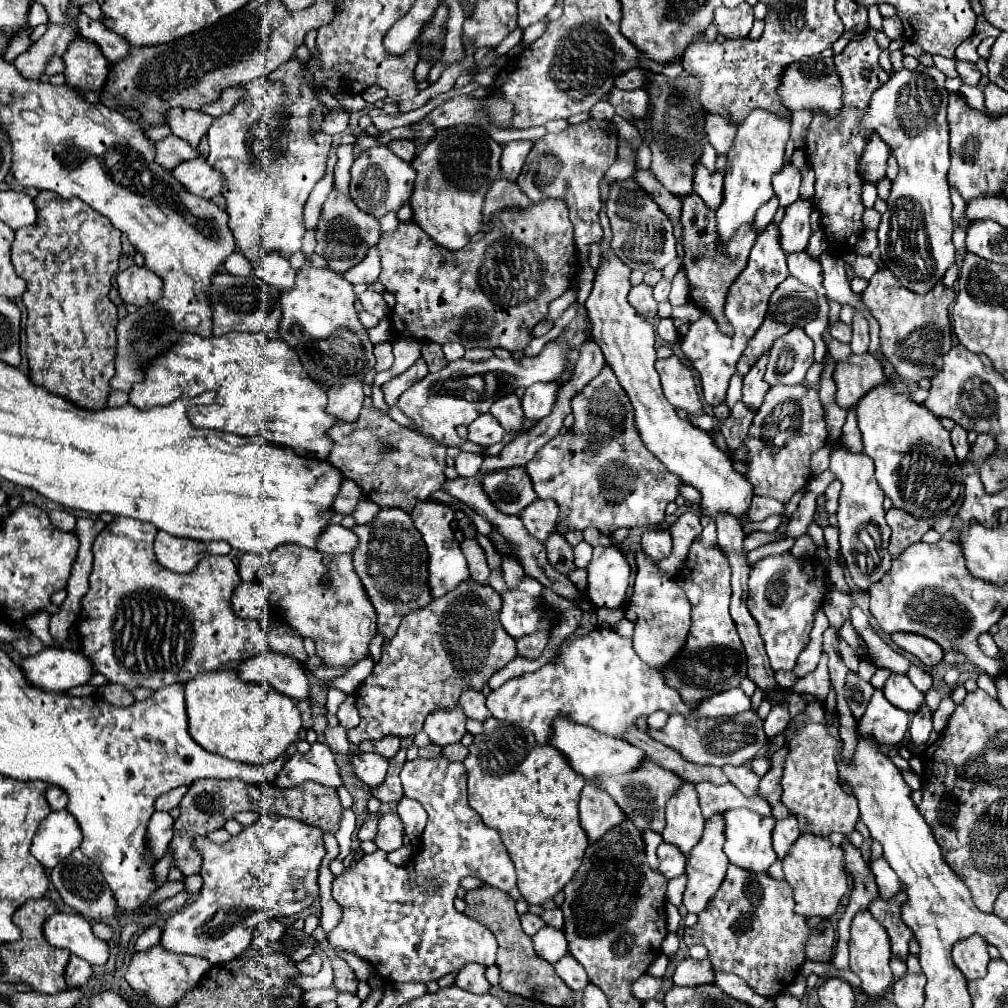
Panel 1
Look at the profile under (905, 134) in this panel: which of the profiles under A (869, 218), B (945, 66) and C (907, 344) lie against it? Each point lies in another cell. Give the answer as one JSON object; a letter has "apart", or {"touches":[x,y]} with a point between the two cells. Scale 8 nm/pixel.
{"A":{"touches":[879,223]},"B":{"touches":[941,71]},"C":{"touches":[907,287]}}

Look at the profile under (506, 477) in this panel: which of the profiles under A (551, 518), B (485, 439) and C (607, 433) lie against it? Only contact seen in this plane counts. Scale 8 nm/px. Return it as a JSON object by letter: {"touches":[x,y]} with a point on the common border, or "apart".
{"A":{"touches":[528,505]},"B":"apart","C":{"touches":[531,480]}}

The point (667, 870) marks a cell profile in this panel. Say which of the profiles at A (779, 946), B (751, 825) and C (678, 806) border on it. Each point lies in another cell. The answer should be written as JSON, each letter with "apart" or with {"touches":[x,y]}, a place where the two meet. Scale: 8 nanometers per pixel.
{"A":"apart","B":"apart","C":{"touches":[676,847]}}

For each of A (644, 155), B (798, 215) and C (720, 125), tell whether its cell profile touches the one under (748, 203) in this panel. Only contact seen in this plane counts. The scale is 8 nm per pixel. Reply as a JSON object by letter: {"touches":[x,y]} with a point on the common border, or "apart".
{"A":"apart","B":"apart","C":{"touches":[731,141]}}

